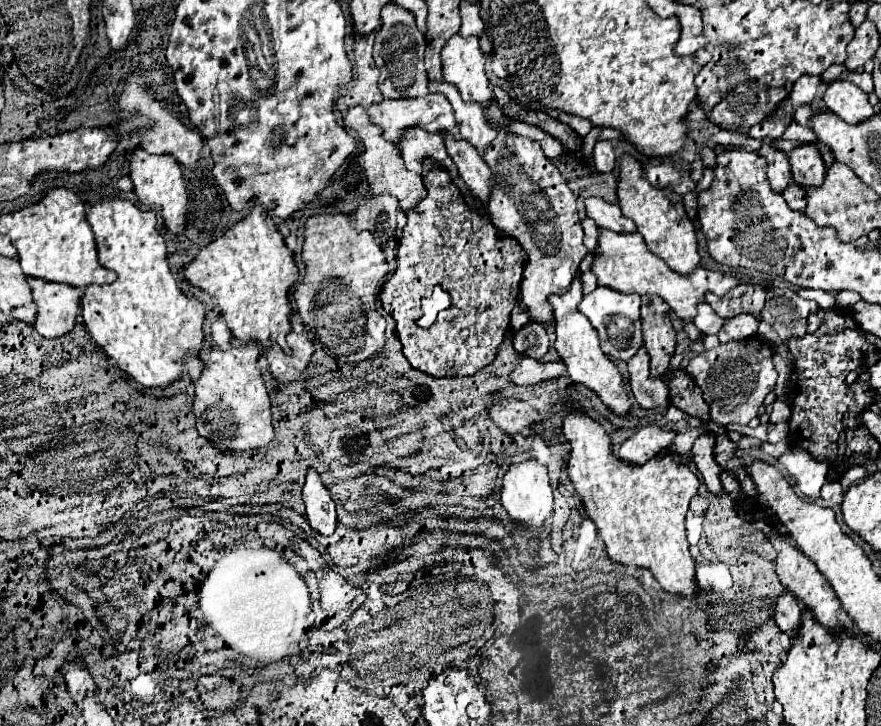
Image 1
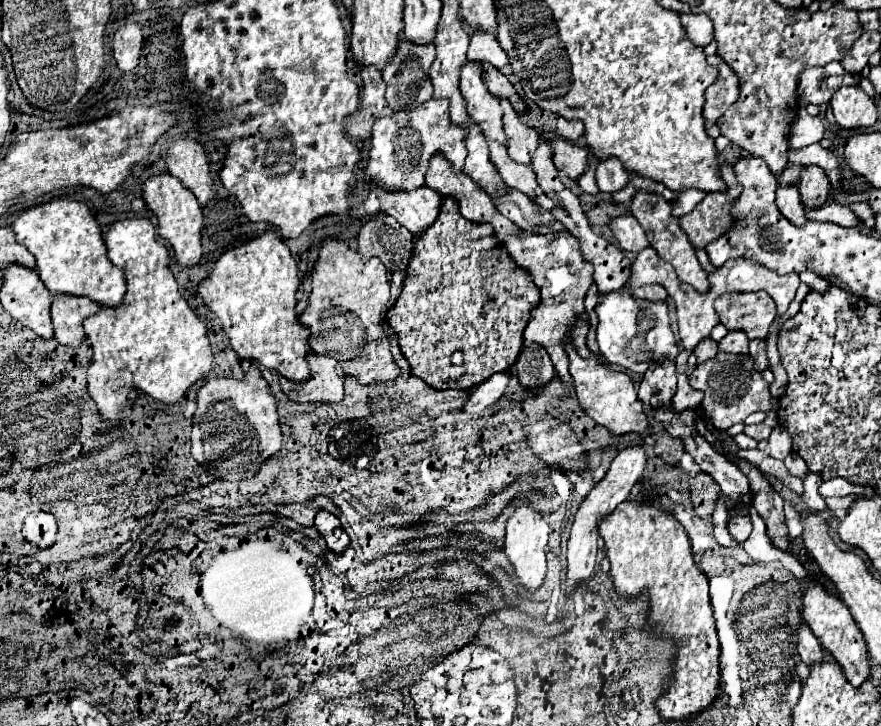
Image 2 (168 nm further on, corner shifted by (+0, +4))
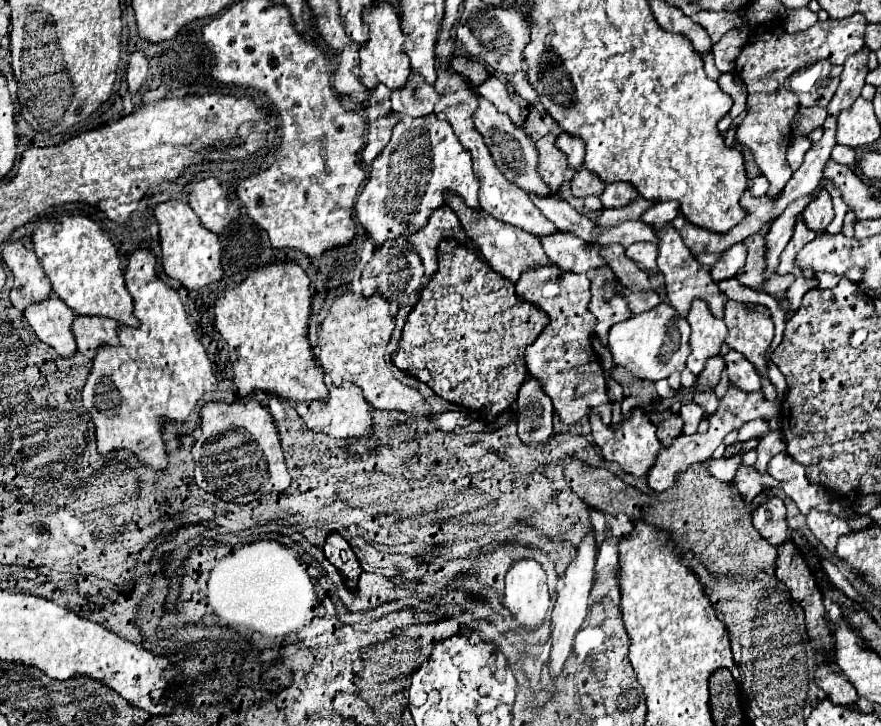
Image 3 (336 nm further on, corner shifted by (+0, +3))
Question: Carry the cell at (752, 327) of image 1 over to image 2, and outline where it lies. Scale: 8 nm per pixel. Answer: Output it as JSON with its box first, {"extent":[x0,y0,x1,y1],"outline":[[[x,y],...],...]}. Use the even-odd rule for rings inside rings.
{"extent":[718,332,748,356],"outline":[[[728,332],[728,336],[720,340],[718,350],[726,352],[726,354],[746,356],[748,354],[748,338],[744,334],[740,334],[740,332]]]}

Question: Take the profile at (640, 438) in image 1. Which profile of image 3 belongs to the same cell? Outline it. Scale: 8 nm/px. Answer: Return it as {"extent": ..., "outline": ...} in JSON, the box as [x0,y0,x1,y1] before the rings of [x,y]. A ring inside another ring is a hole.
{"extent":[550,529,598,677],"outline":[[[592,529],[590,533],[586,533],[576,549],[576,555],[572,557],[568,569],[566,569],[566,585],[562,587],[562,591],[558,591],[556,597],[556,605],[552,609],[552,651],[550,651],[550,671],[552,677],[558,677],[562,673],[562,665],[572,649],[574,643],[574,635],[580,629],[584,617],[586,617],[586,609],[588,609],[588,595],[590,589],[594,585],[594,563],[596,563],[596,553],[598,553],[598,543],[596,543],[596,531]]]}

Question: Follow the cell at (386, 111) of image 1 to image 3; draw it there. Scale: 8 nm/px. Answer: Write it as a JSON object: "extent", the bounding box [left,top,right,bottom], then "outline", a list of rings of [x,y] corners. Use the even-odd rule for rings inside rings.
{"extent":[356,113,478,245],"outline":[[[434,113],[416,119],[404,117],[394,125],[390,143],[370,167],[370,177],[356,201],[356,215],[372,241],[382,245],[386,239],[402,237],[404,231],[420,229],[430,211],[444,205],[444,191],[460,195],[468,207],[478,209],[478,187],[470,151],[460,145],[450,123],[440,121]]]}

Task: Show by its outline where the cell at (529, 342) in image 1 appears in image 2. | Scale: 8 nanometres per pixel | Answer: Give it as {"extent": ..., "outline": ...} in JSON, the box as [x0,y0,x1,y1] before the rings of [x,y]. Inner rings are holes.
{"extent":[514,346,554,390],"outline":[[[524,346],[514,368],[524,390],[540,390],[554,378],[554,366],[542,346]]]}

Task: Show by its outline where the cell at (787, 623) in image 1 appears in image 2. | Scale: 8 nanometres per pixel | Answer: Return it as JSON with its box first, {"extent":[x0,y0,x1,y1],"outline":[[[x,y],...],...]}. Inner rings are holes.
{"extent":[798,624,824,666],"outline":[[[804,624],[800,626],[800,632],[798,632],[798,654],[806,666],[814,666],[814,664],[824,662],[822,646],[818,644],[814,634]]]}

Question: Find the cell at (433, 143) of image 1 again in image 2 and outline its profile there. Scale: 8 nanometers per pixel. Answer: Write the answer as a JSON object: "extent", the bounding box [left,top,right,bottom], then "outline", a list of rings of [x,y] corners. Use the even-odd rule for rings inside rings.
{"extent":[426,156,520,246],"outline":[[[434,156],[434,162],[430,162],[430,174],[426,174],[426,186],[436,190],[442,196],[450,196],[454,200],[458,200],[460,212],[466,220],[476,222],[476,224],[492,224],[494,228],[494,236],[498,238],[498,244],[504,246],[504,238],[510,234],[520,234],[520,228],[514,226],[514,222],[510,222],[506,216],[502,216],[498,210],[494,210],[494,204],[490,202],[490,198],[486,198],[486,194],[482,194],[482,190],[478,190],[478,186],[474,186],[474,182],[470,178],[466,178],[466,174],[454,174],[454,170],[450,170],[450,164],[446,162],[446,158],[442,156]]]}

